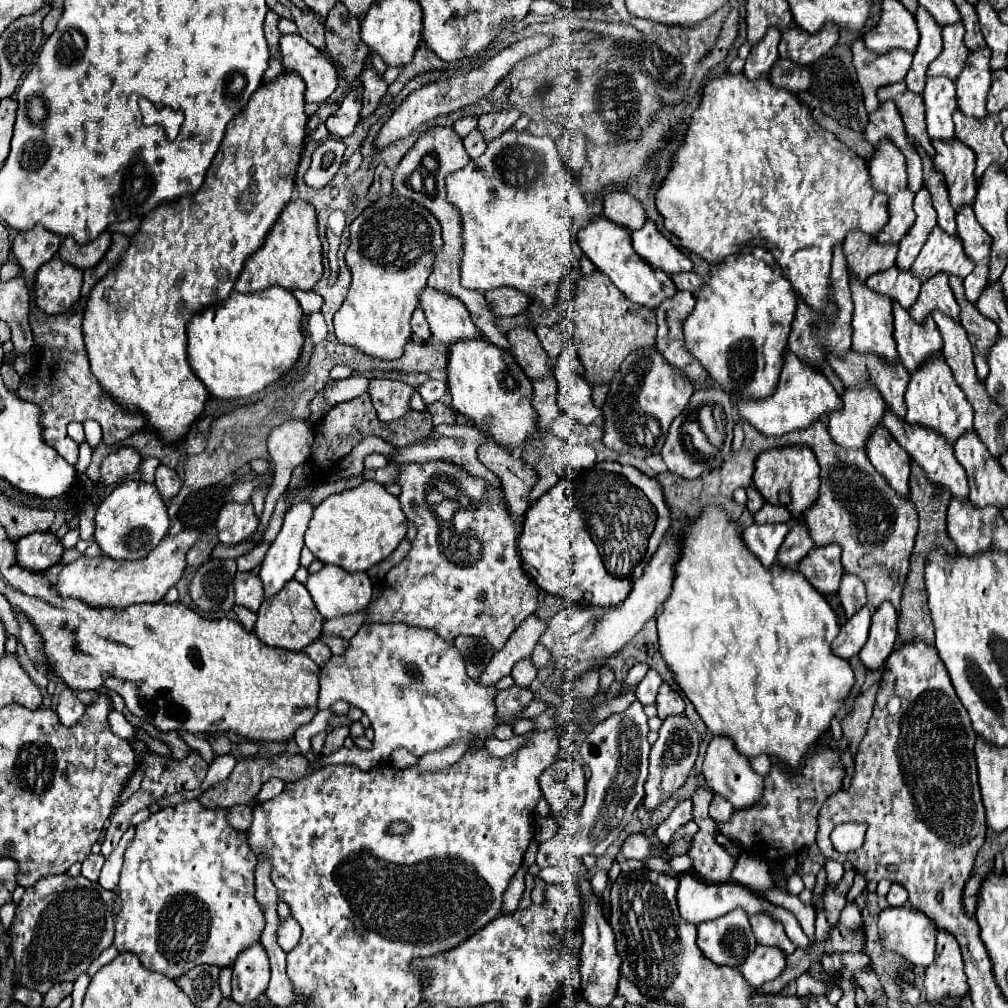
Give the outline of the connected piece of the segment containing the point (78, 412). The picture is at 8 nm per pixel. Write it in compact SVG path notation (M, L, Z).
M34 306L30 310L30 328L34 334L34 346L40 350L38 362L34 368L32 382L20 382L20 388L16 390L18 398L24 398L28 402L34 402L40 406L40 422L42 422L42 438L70 464L76 464L78 460L78 444L68 436L66 426L68 422L84 422L84 420L96 420L102 428L102 442L112 446L134 432L142 430L146 426L146 416L140 412L126 410L110 394L106 394L100 386L100 382L90 372L90 362L86 354L86 346L82 340L82 312L66 312L58 316L48 316Z

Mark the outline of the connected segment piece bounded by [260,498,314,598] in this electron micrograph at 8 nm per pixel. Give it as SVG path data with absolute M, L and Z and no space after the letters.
M304 498L286 512L282 530L270 544L270 550L260 566L260 580L264 582L266 598L280 592L300 568L300 550L304 546L304 532L308 528L312 510L314 506L308 498Z

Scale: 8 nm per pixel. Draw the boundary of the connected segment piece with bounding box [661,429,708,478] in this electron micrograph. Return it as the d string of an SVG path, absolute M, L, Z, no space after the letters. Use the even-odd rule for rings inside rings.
M670 432L667 436L668 444L665 444L661 450L662 458L668 470L674 474L680 474L684 478L698 478L702 476L702 472L708 468L708 464L700 464L694 460L694 456L690 456L684 446L680 444L680 432ZM672 440L672 442L670 442Z

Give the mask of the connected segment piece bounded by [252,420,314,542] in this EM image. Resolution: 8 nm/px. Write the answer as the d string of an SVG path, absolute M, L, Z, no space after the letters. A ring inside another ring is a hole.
M288 420L284 422L282 426L274 428L272 434L270 434L270 440L268 440L268 450L270 450L270 456L272 456L272 464L274 464L274 484L266 496L266 512L262 512L262 518L260 518L260 526L256 528L254 532L254 538L252 542L260 542L262 540L262 534L264 530L268 528L268 522L270 522L270 516L274 512L274 506L276 502L280 500L280 496L284 494L288 482L290 482L290 474L292 470L298 466L298 464L304 464L312 458L312 442L314 442L314 430L312 426L306 422L306 420Z

